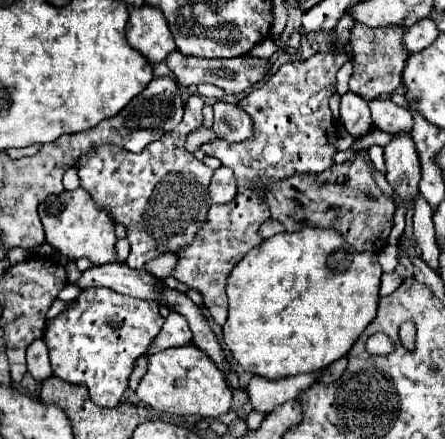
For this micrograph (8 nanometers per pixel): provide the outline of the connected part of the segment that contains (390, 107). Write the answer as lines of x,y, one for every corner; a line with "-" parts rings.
374,99
370,101
370,111
372,111
372,121
378,129
398,135
398,133
410,133
412,131
412,113
406,107
400,107
392,103
390,99

